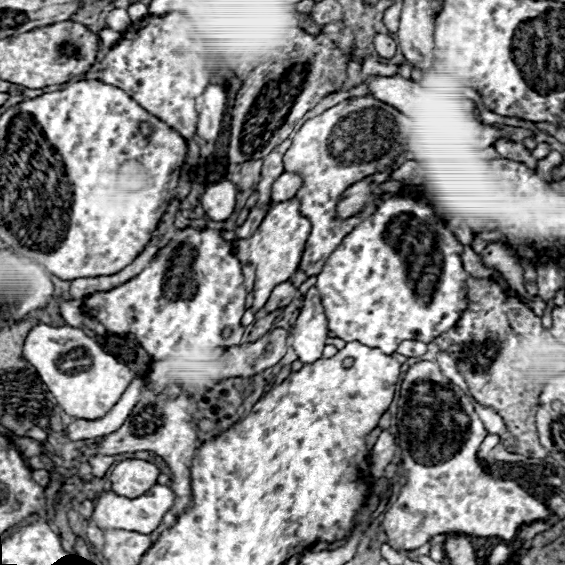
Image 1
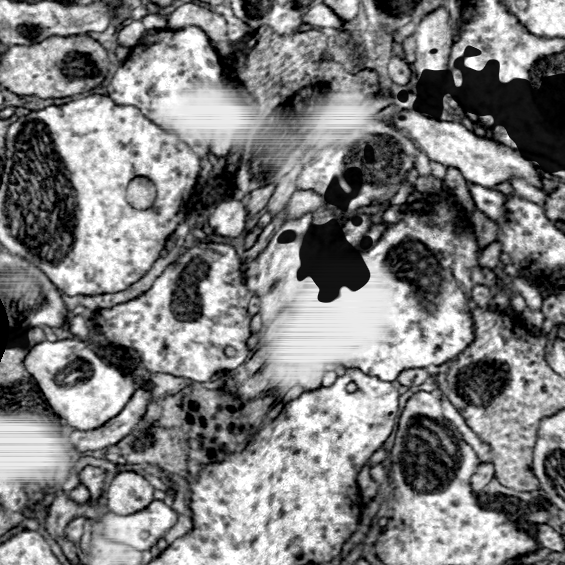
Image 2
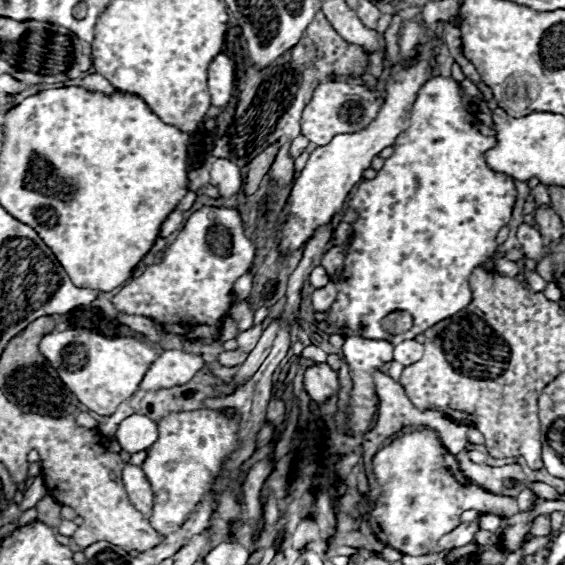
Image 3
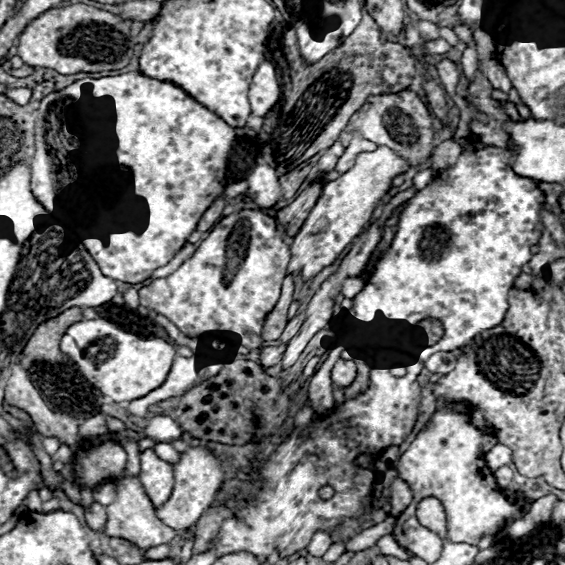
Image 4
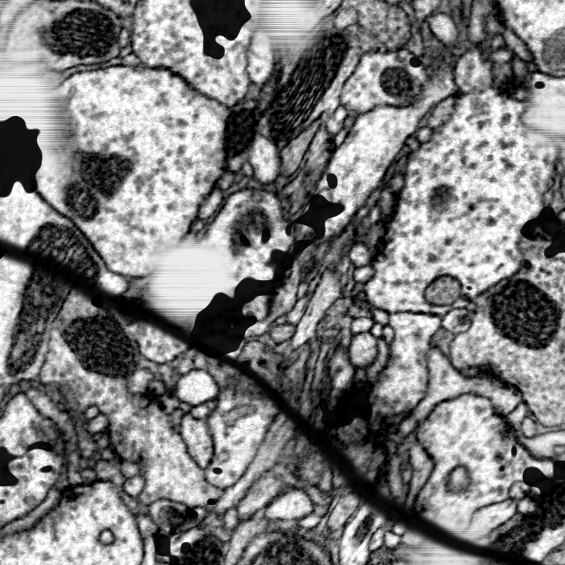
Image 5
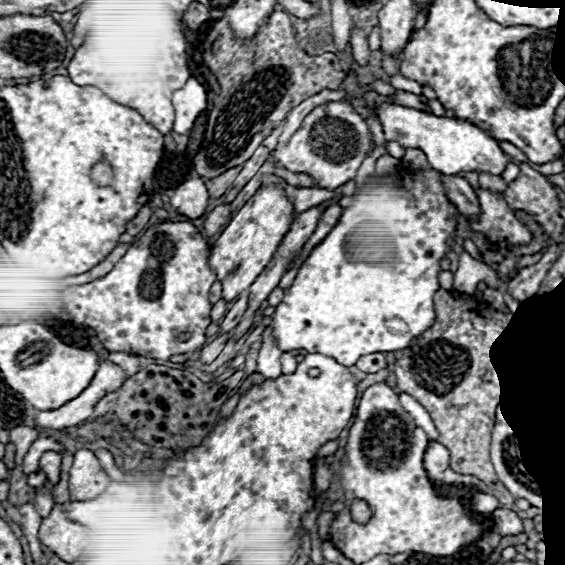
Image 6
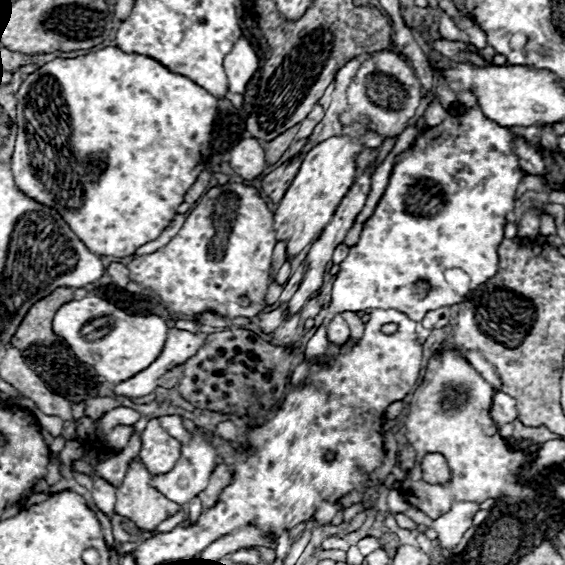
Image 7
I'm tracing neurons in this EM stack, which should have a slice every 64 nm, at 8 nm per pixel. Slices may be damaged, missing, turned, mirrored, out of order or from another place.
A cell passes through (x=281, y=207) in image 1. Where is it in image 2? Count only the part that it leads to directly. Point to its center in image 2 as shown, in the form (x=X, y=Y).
(x=279, y=274)

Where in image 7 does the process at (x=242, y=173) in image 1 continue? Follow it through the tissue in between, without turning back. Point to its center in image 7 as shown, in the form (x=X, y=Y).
(x=275, y=148)

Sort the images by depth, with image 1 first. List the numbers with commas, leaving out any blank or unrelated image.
1, 2, 6, 7, 4, 5, 3

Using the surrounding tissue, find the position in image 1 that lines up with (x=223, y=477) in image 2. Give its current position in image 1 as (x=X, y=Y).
(x=227, y=456)

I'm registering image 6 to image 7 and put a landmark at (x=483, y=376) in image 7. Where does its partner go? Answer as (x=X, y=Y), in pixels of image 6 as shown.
(x=414, y=426)

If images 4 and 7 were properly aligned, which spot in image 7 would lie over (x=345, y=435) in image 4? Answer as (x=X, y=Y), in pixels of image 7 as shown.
(x=345, y=398)

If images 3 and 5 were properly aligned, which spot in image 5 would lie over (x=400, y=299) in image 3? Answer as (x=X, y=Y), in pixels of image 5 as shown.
(x=446, y=267)

